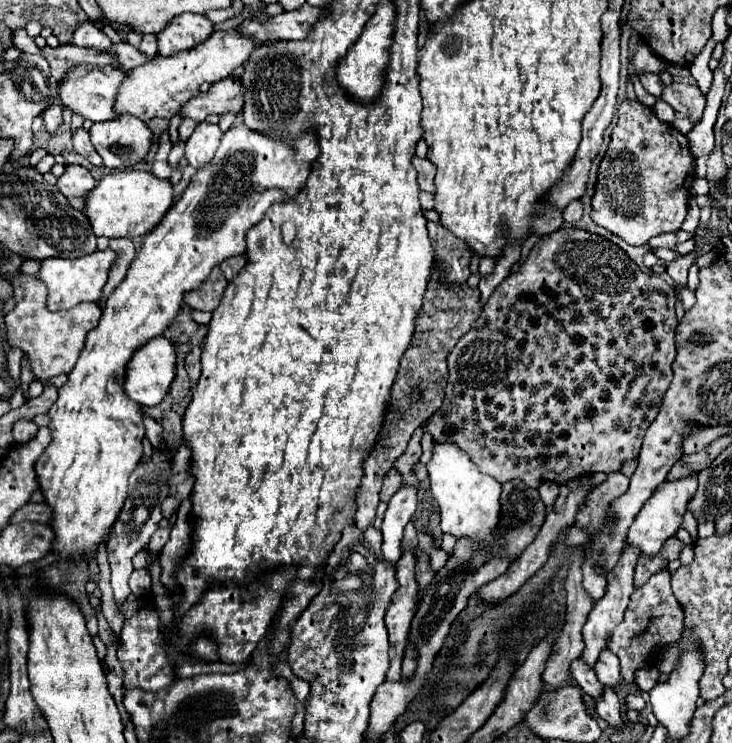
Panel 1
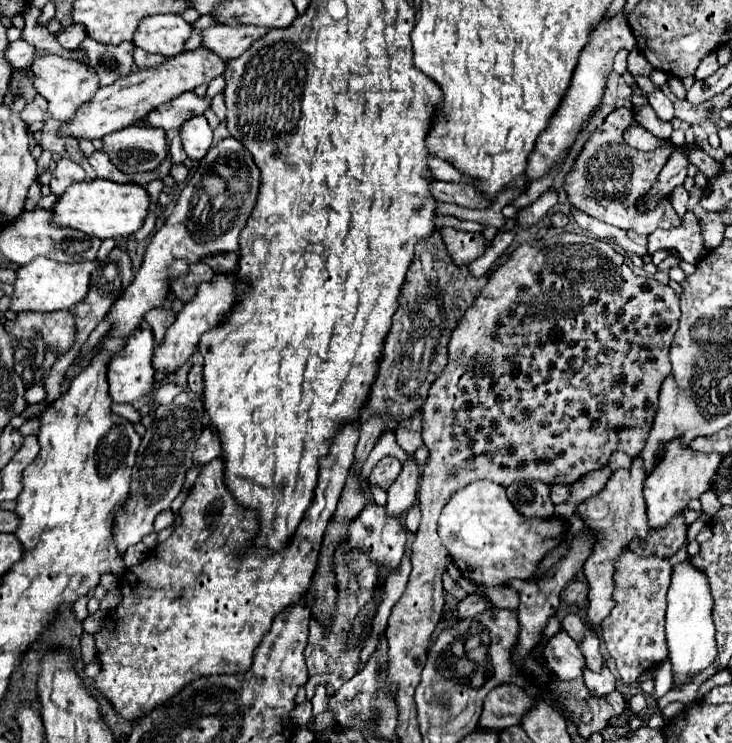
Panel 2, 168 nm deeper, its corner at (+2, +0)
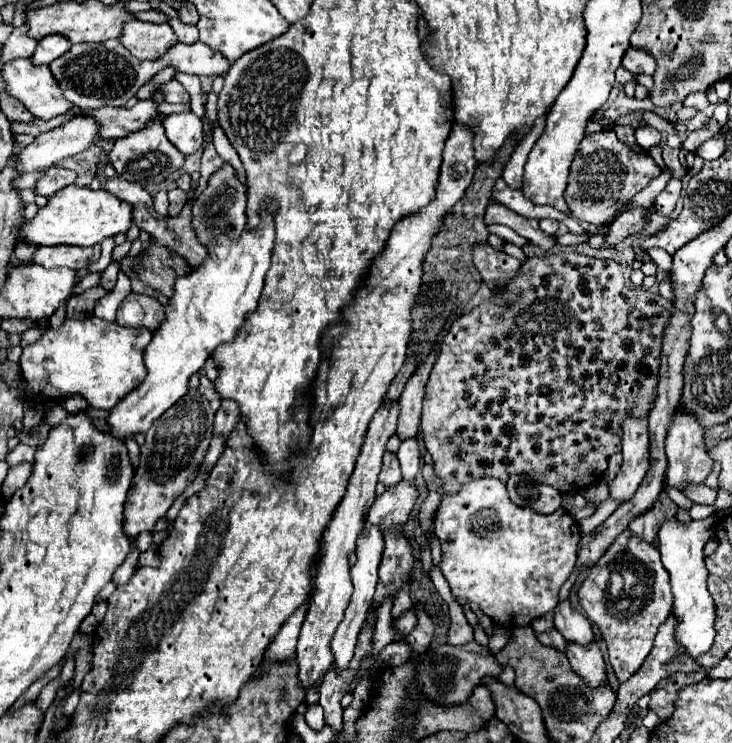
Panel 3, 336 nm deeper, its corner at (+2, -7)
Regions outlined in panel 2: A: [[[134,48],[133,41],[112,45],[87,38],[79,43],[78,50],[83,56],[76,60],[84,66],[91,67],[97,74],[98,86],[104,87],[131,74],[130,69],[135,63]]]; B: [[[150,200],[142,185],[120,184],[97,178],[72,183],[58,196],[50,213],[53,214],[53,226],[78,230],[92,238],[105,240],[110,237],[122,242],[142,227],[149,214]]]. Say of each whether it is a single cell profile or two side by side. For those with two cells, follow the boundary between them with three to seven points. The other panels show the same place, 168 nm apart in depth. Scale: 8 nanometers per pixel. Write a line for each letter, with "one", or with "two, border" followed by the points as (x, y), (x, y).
A: one
B: one

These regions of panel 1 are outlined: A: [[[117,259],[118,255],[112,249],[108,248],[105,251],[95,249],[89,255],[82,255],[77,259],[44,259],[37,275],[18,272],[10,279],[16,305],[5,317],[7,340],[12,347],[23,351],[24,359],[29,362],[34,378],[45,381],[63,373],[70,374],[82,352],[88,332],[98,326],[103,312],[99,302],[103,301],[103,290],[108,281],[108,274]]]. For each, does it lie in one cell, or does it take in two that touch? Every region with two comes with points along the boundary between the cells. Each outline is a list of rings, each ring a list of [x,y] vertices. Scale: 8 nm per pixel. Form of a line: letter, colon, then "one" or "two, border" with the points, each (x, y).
A: two, border (36, 276), (45, 284), (45, 304), (50, 310), (68, 309), (85, 301), (98, 303)

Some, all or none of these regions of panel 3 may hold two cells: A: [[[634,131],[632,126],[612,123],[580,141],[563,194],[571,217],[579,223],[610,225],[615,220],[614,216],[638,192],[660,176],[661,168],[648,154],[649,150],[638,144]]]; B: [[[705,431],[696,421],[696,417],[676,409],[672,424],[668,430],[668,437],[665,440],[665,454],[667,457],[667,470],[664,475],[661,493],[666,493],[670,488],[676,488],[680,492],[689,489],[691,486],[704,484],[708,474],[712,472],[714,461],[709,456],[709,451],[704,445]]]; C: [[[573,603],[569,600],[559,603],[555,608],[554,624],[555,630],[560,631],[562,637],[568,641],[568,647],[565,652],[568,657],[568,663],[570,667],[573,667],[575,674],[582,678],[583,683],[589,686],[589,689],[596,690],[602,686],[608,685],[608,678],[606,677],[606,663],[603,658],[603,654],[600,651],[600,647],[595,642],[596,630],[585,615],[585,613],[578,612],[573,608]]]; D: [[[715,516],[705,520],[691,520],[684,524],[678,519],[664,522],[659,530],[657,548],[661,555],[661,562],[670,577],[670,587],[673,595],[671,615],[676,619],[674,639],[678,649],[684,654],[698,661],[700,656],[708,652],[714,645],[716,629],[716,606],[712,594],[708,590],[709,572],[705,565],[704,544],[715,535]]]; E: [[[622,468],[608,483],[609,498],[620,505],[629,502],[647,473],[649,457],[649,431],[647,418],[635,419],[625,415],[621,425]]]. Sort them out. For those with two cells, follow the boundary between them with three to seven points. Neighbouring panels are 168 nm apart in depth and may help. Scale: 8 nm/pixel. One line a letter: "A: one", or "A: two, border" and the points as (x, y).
A: two, border (610, 125), (615, 135), (631, 151), (647, 153)
B: one
C: two, border (568, 641), (579, 643), (582, 646), (595, 642)
D: one
E: one

